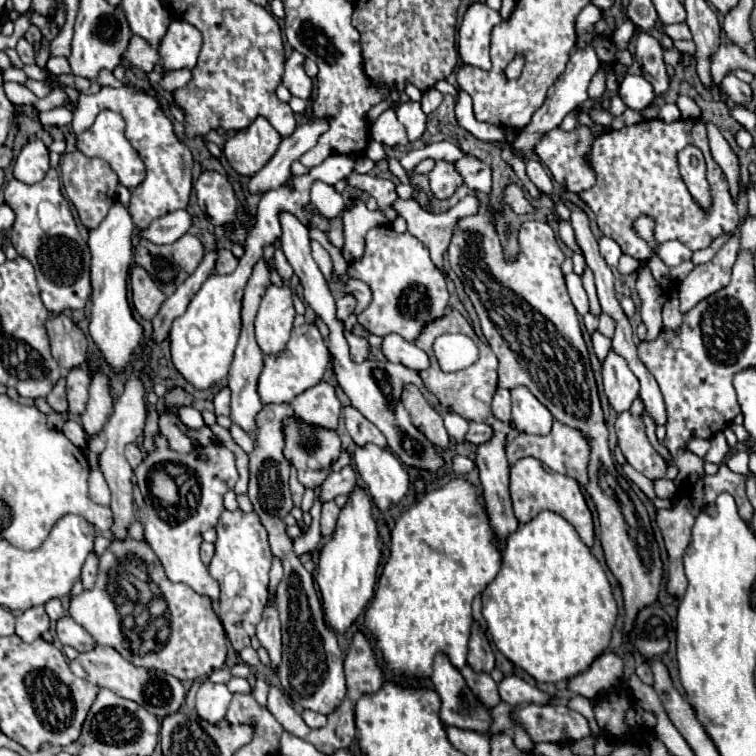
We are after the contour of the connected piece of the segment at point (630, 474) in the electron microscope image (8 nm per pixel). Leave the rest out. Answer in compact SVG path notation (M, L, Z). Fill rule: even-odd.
M625 463L622 466L622 470L625 476L634 482L642 490L642 492L650 498L650 500L654 500L654 498L656 498L652 481L646 478L643 474L634 470L628 463Z

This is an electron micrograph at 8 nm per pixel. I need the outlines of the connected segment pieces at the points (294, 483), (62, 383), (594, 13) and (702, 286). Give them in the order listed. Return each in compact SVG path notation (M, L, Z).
M290 468L290 490L292 490L294 506L300 506L300 502L302 502L302 496L304 496L304 486L298 482L294 468Z
M60 378L58 384L52 388L52 392L48 394L48 404L60 412L60 414L68 414L68 402L66 402L66 380Z
M588 4L580 10L580 14L576 16L576 34L586 34L594 30L594 24L602 18L602 10L598 10L594 4Z
M732 234L710 262L694 266L694 270L684 278L684 282L678 284L680 312L688 312L700 300L708 298L710 294L718 292L730 282L736 254L738 254L738 236Z

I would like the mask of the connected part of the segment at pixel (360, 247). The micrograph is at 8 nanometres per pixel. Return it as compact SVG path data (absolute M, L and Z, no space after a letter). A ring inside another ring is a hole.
M356 200L356 206L352 210L342 212L342 220L344 220L344 236L346 236L342 256L346 258L348 264L358 262L362 258L362 254L364 254L364 236L370 228L390 224L390 220L384 216L382 210L370 212L364 206L364 202L360 202L360 200Z

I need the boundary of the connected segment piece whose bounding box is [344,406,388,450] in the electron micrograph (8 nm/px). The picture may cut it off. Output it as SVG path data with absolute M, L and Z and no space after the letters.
M352 406L344 408L344 420L346 420L346 428L348 428L352 440L356 442L356 446L376 444L376 446L388 450L388 444L386 444L386 438L382 436L382 432L372 422L368 422L356 408L352 408Z

